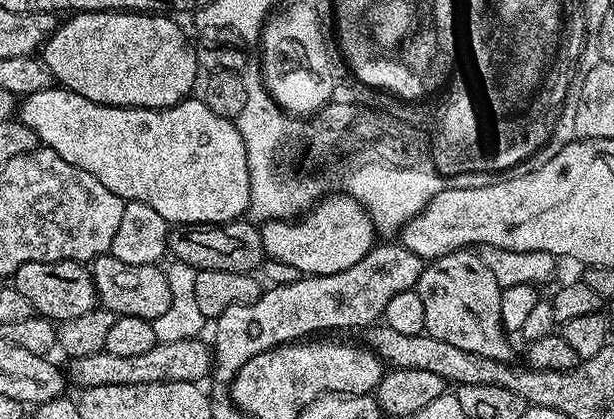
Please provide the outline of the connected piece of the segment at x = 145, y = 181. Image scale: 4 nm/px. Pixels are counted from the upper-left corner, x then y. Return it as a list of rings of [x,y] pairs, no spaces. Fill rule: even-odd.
[[[53,85],[49,89],[41,89],[41,93],[33,93],[26,96],[18,104],[17,119],[18,122],[29,125],[33,129],[33,133],[37,133],[40,144],[51,151],[55,151],[57,157],[65,157],[65,161],[69,161],[73,165],[85,169],[85,173],[93,173],[93,177],[97,177],[97,181],[101,181],[101,185],[105,185],[105,189],[113,189],[113,193],[117,193],[125,201],[144,203],[153,209],[157,209],[157,213],[161,213],[161,217],[165,217],[168,224],[206,225],[208,223],[229,223],[238,220],[242,216],[239,214],[242,211],[244,214],[248,210],[251,197],[249,193],[249,165],[245,157],[245,145],[241,141],[238,126],[232,120],[225,117],[217,117],[217,113],[213,113],[213,109],[209,109],[198,98],[188,97],[181,103],[175,103],[172,107],[162,109],[152,109],[149,107],[106,107],[100,103],[89,101],[77,93],[68,91],[65,87]]]

